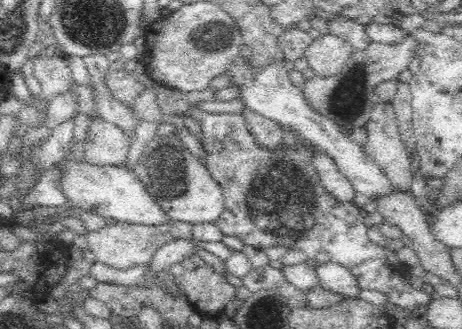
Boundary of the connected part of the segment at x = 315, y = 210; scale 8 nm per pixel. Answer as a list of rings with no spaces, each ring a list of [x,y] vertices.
[[[205,106],[203,109],[191,109],[189,114],[200,124],[202,135],[199,141],[204,149],[203,165],[218,183],[223,194],[224,212],[217,220],[217,226],[222,230],[223,235],[234,235],[244,244],[252,245],[258,250],[273,245],[284,245],[287,249],[296,248],[304,252],[304,261],[313,269],[328,262],[343,265],[356,279],[360,290],[382,293],[398,309],[410,311],[430,302],[428,288],[418,290],[406,283],[405,274],[409,274],[408,267],[395,259],[393,253],[390,253],[386,247],[380,247],[368,239],[369,227],[363,221],[362,210],[337,201],[324,190],[316,168],[312,166],[314,149],[299,142],[286,150],[282,145],[262,149],[246,126],[241,113],[216,114],[211,107]]]

